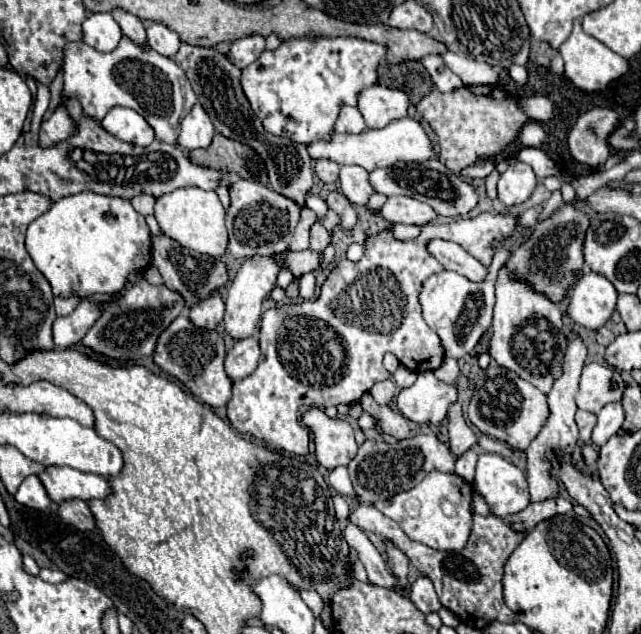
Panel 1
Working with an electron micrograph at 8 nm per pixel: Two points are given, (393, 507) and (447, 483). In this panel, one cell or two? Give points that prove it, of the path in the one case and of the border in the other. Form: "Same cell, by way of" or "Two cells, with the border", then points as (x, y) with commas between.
Same cell, by way of (442, 482)

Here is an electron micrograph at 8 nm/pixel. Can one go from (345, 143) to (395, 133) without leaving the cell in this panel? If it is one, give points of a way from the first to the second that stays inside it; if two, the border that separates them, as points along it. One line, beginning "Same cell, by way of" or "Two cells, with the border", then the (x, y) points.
Same cell, by way of (370, 143)

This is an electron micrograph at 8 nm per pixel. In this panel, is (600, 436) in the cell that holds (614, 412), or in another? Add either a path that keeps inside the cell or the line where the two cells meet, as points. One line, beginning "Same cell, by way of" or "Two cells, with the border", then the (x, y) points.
Same cell, by way of (602, 425)

